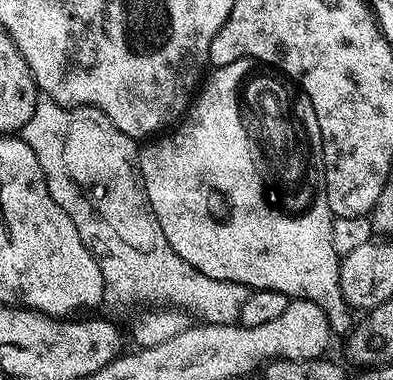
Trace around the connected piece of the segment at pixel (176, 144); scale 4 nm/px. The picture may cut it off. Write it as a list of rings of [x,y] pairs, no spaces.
[[[248,57],[239,61],[231,61],[231,65],[223,65],[216,68],[212,72],[214,75],[211,76],[212,74],[210,74],[200,84],[195,98],[190,102],[189,109],[185,112],[180,122],[168,133],[165,133],[170,133],[170,135],[162,134],[160,137],[146,142],[140,148],[139,178],[141,186],[145,188],[145,197],[149,201],[149,209],[154,217],[157,218],[159,229],[163,229],[163,237],[167,237],[171,249],[175,249],[175,253],[179,253],[179,257],[183,257],[183,261],[187,261],[187,265],[199,269],[199,273],[203,273],[212,279],[241,283],[245,287],[258,291],[275,289],[279,293],[288,295],[290,300],[306,299],[307,301],[315,301],[315,305],[319,305],[319,309],[323,309],[327,313],[330,332],[334,336],[348,336],[351,331],[351,319],[349,323],[351,308],[344,299],[343,290],[340,288],[341,259],[335,253],[335,245],[333,244],[333,220],[335,216],[331,213],[331,209],[329,207],[320,207],[319,209],[314,209],[314,211],[309,211],[309,215],[304,215],[304,217],[299,217],[298,219],[281,219],[281,215],[273,215],[273,211],[269,211],[269,207],[265,207],[265,199],[261,199],[261,183],[257,183],[257,171],[253,171],[253,159],[249,159],[249,143],[245,143],[245,131],[241,131],[241,123],[237,123],[237,103],[233,103],[233,87],[237,87],[237,79],[241,79],[241,75],[245,75],[245,67],[249,67]]]

